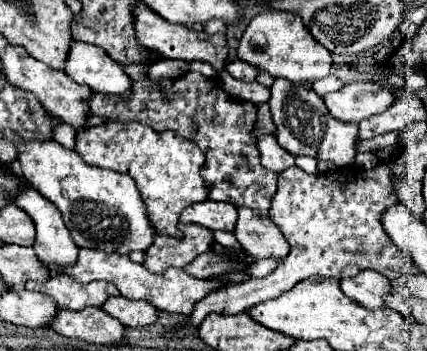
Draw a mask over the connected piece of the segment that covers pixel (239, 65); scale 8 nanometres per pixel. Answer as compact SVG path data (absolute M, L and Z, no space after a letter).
M234 60L234 62L228 62L226 70L230 72L230 76L242 80L242 82L254 82L256 76L258 76L258 68L256 66L250 66L242 60Z

